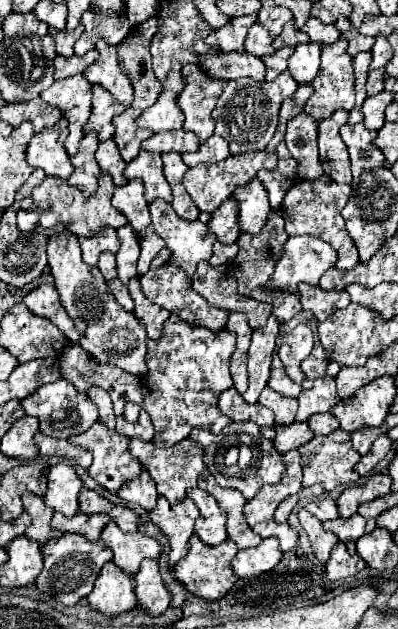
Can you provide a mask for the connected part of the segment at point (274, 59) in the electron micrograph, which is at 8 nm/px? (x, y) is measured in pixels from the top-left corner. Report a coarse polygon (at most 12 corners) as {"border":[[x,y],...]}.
{"border":[[294,48],[264,56],[266,80],[274,80],[288,64]]}

